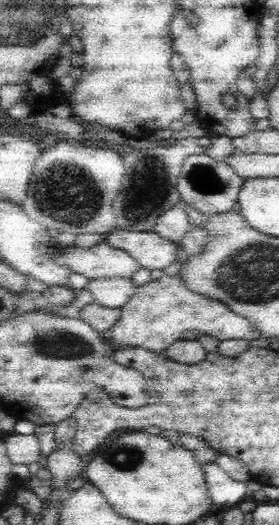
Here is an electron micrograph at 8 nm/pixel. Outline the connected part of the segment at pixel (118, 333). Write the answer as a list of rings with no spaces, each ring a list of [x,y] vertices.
[[[136,291],[136,295],[132,294],[131,299],[119,309],[120,319],[111,329],[112,341],[120,348],[142,347],[157,354],[164,354],[165,349],[172,343],[182,340],[184,331],[207,335],[219,341],[246,340],[248,342],[261,337],[261,333],[248,321],[248,318],[232,312],[224,303],[206,298],[195,291]]]

